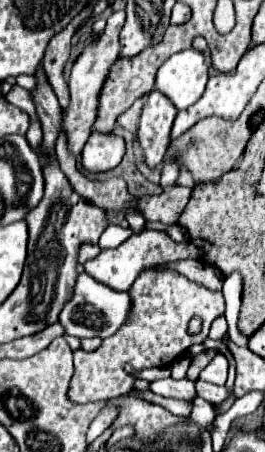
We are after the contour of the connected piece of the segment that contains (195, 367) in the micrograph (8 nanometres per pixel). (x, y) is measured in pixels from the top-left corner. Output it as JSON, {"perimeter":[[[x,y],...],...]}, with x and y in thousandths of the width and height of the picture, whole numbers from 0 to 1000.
{"perimeter":[[[770,774],[770,779],[740,783],[740,788],[725,788],[725,801],[717,801],[717,814],[709,814],[702,836],[725,841],[725,845],[740,845],[740,841],[747,841],[747,827],[785,810],[785,801],[792,801],[815,783],[823,783],[815,774]]]}

